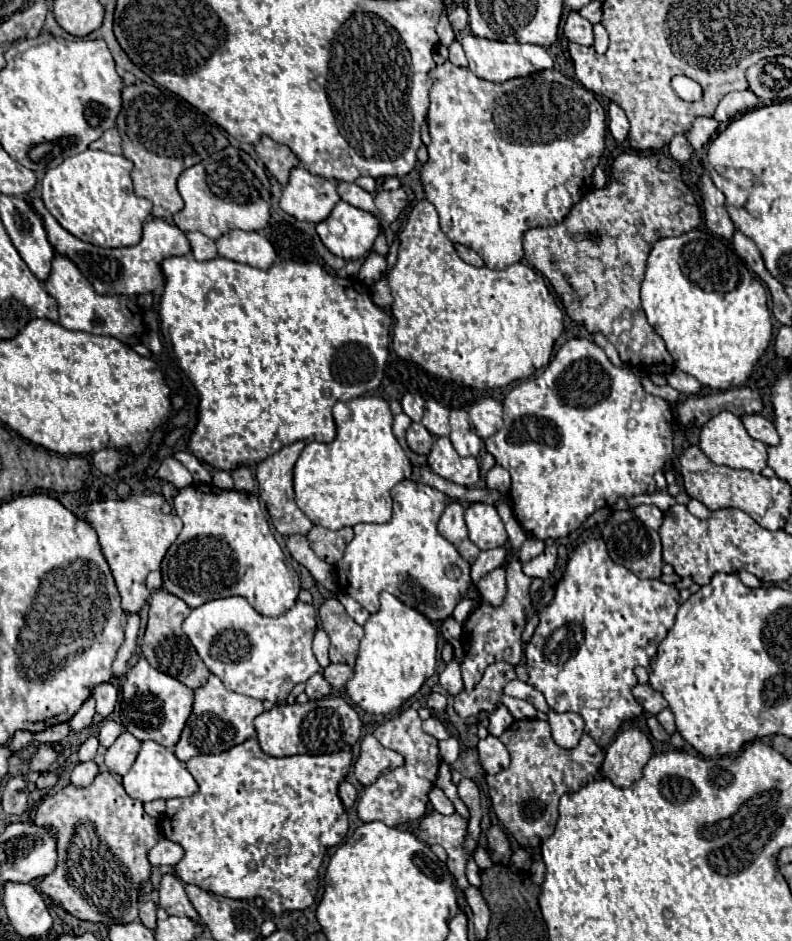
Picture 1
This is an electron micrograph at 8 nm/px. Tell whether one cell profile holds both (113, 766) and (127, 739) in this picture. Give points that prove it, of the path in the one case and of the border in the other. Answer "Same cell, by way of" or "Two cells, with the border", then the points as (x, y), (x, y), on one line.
Same cell, by way of (117, 746)

